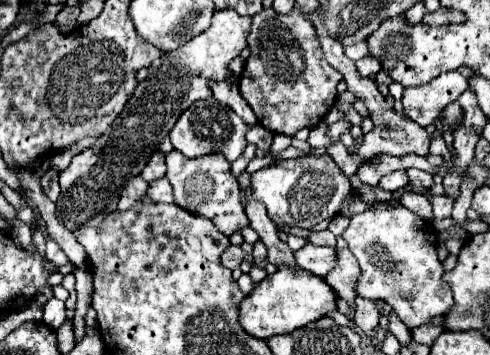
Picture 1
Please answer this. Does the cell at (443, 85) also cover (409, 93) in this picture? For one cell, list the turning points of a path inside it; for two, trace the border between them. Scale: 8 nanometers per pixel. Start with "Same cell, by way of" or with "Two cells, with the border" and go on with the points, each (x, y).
Same cell, by way of (426, 89)

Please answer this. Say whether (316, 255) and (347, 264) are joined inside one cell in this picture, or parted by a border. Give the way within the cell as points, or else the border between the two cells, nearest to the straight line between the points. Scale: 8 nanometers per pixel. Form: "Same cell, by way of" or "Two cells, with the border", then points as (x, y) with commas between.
Two cells, with the border (325, 279), (326, 276), (337, 266), (337, 250)

